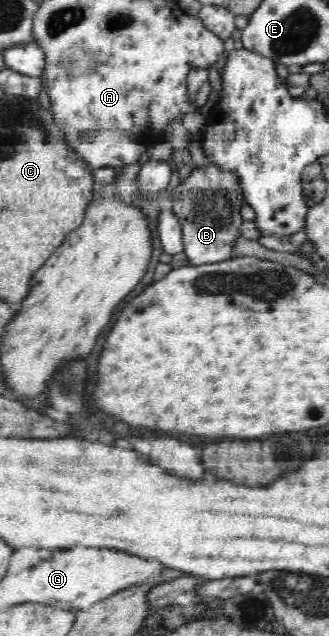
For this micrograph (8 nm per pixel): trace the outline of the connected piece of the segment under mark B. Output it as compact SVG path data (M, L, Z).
M208 161L206 167L195 168L192 173L178 187L173 187L173 212L180 220L183 229L183 252L191 265L204 265L226 261L233 257L232 248L234 240L240 233L242 215L240 209L245 202L239 179L235 173L222 171Z

